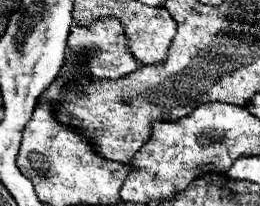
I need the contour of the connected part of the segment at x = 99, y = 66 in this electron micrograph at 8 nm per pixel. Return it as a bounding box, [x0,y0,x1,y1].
[68,17,140,79]

